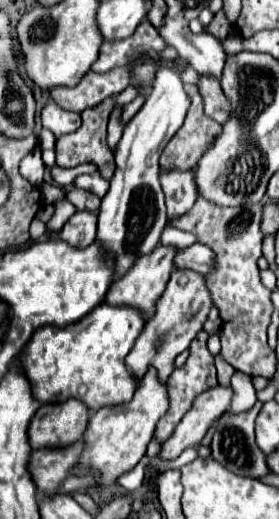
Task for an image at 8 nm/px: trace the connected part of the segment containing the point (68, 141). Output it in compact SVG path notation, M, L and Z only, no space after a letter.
M108 97L100 105L86 109L82 113L82 125L80 125L80 129L74 131L74 133L70 133L70 135L62 135L56 141L56 163L60 167L76 167L80 163L94 163L98 167L98 173L106 181L110 181L110 177L114 173L114 153L112 153L112 149L106 143L106 125L108 125L108 117L110 117L114 105L116 105L116 99Z

